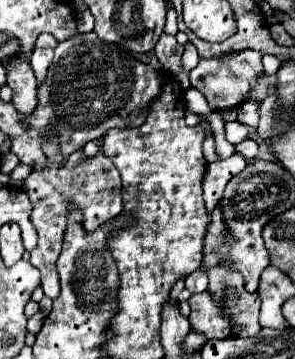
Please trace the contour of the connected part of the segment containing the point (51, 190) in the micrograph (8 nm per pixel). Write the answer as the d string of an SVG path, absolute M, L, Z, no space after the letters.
M77 151L73 153L71 157L75 157L75 161L69 161L69 159L61 159L61 163L51 163L45 171L35 171L31 173L27 179L25 179L25 191L31 199L31 205L33 205L33 213L31 213L31 221L37 229L37 235L39 235L39 243L37 247L31 251L31 265L37 267L41 271L41 287L45 291L47 297L55 299L59 295L59 275L57 275L57 257L61 253L61 247L63 247L63 235L65 235L65 227L67 227L67 219L73 211L73 207L83 215L83 229L93 233L97 231L107 219L115 217L121 213L123 209L123 203L121 203L121 177L117 167L113 167L111 159L97 153L95 157L89 157L89 159L83 159L83 155Z

